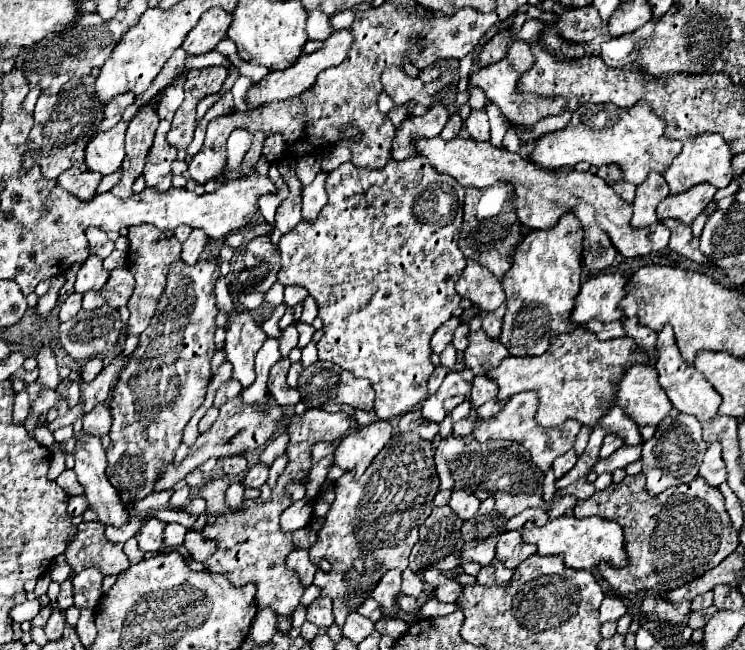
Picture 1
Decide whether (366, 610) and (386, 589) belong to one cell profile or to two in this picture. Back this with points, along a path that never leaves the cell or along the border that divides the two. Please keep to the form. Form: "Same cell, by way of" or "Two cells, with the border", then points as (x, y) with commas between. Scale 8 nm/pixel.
Two cells, with the border (372, 597), (377, 601), (377, 604), (382, 608), (383, 617)

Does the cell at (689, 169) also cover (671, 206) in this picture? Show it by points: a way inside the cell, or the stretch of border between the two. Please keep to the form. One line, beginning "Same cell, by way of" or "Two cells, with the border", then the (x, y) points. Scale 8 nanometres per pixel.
Two cells, with the border (671, 193), (674, 195), (682, 194), (694, 188), (697, 184), (702, 183), (712, 184), (716, 186), (716, 189)

